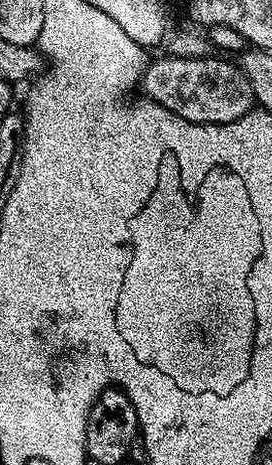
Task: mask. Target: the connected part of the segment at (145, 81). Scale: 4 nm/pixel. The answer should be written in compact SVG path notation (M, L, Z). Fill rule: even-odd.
M166 54L163 60L151 59L140 81L145 99L155 100L193 124L227 124L244 118L256 104L252 86L237 63L229 64L229 59L217 60L216 56L184 58Z

